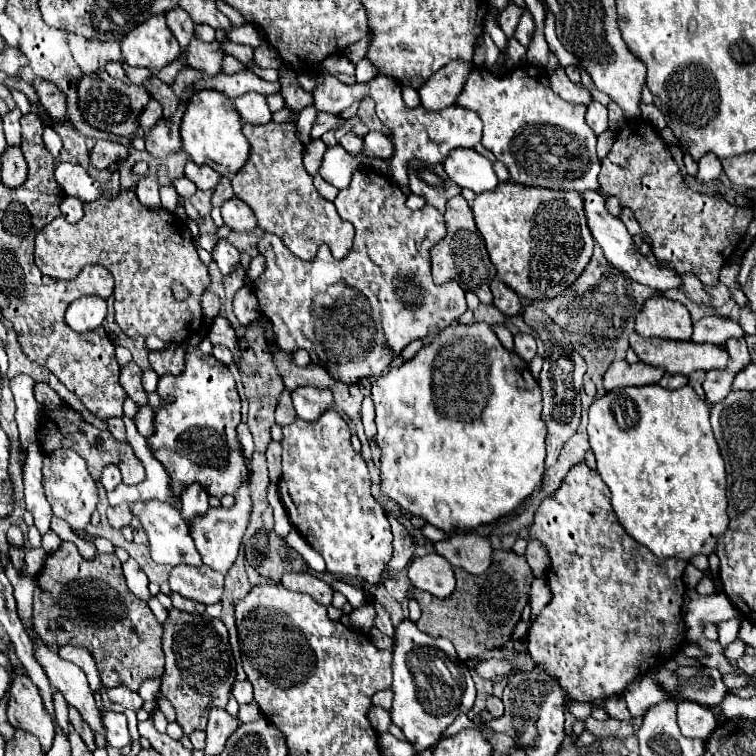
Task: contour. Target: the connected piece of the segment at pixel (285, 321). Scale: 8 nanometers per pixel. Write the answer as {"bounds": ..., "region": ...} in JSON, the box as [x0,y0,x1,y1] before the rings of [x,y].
{"bounds":[253,168,467,384],"region":[[[371,168],[357,170],[349,188],[341,190],[335,198],[339,216],[349,220],[357,230],[353,248],[343,260],[333,260],[329,252],[319,252],[315,260],[305,262],[291,254],[291,250],[277,236],[265,234],[261,238],[259,250],[267,258],[267,268],[253,282],[253,288],[261,312],[273,324],[273,332],[281,350],[295,352],[305,348],[311,356],[311,362],[323,364],[333,378],[341,380],[343,384],[355,384],[361,380],[371,382],[377,378],[377,374],[389,370],[393,358],[397,358],[409,342],[437,336],[467,310],[465,290],[457,280],[437,286],[431,276],[430,249],[447,234],[443,216],[429,204],[421,210],[409,210],[405,200],[407,196],[389,176]]]}

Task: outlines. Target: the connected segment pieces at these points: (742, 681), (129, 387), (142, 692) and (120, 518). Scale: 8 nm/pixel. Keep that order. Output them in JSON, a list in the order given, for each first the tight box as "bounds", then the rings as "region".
[{"bounds":[723,676,753,692],"region":[[[723,676],[723,682],[725,682],[725,686],[729,688],[729,692],[731,690],[735,690],[735,688],[739,688],[739,686],[749,686],[749,684],[753,684],[753,680],[749,678],[749,676]]]},{"bounds":[121,362,147,406],"region":[[[131,362],[121,368],[121,386],[125,388],[127,396],[137,404],[137,406],[147,406],[147,394],[141,386],[141,368]]]},{"bounds":[139,678,159,702],"region":[[[159,678],[143,682],[143,684],[141,684],[141,688],[139,688],[139,696],[141,696],[145,702],[155,700],[155,698],[159,696]]]},{"bounds":[107,504,133,528],"region":[[[121,504],[121,506],[111,506],[111,508],[107,510],[107,518],[109,518],[109,524],[111,524],[113,528],[129,526],[129,522],[131,522],[131,518],[133,518],[131,506],[125,506],[125,504]]]}]

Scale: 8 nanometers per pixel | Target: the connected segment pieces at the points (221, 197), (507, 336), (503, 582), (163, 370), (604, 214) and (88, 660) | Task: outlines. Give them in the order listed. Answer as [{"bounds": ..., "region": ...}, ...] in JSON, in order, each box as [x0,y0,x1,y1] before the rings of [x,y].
[{"bounds":[211,176,233,208],"region":[[[223,176],[223,178],[221,178],[221,182],[217,184],[215,192],[213,192],[211,204],[213,204],[213,206],[217,206],[217,208],[221,208],[221,206],[223,206],[223,202],[225,202],[225,200],[229,200],[231,196],[233,196],[231,180],[229,180],[229,176]]]},{"bounds":[493,324,513,352],"region":[[[497,324],[497,326],[493,326],[493,330],[495,330],[495,334],[497,334],[497,338],[501,340],[501,344],[509,350],[509,352],[513,352],[513,334],[503,326],[503,324]]]},{"bounds":[413,550,533,662],"region":[[[495,550],[491,568],[481,574],[469,574],[461,568],[455,568],[457,588],[449,598],[433,598],[423,590],[413,590],[415,600],[421,606],[421,618],[417,620],[417,628],[433,638],[447,638],[461,658],[461,662],[477,658],[485,648],[501,648],[511,638],[515,624],[523,608],[529,604],[529,590],[533,582],[531,568],[525,556],[515,552]]]},{"bounds":[149,346,187,376],"region":[[[177,346],[175,350],[173,348],[151,350],[149,352],[149,364],[159,376],[181,374],[185,370],[185,356],[187,356],[187,352],[183,346]]]},{"bounds":[581,190,681,290],"region":[[[587,190],[581,194],[583,196],[583,206],[585,206],[585,216],[587,216],[587,226],[593,234],[593,238],[597,240],[597,244],[601,246],[605,258],[609,264],[613,264],[617,270],[621,272],[627,272],[635,282],[641,282],[641,284],[649,284],[657,290],[667,290],[667,288],[679,288],[681,286],[681,280],[675,272],[671,272],[669,268],[657,268],[657,266],[651,266],[649,260],[645,256],[639,254],[637,246],[631,234],[627,231],[625,224],[617,218],[617,216],[611,216],[605,208],[605,200],[593,192],[593,190]]]},{"bounds":[59,646,101,690],"region":[[[61,646],[61,648],[59,648],[59,656],[61,656],[63,660],[69,660],[69,662],[77,664],[77,666],[87,674],[87,680],[89,680],[89,684],[93,686],[93,690],[101,690],[99,672],[97,672],[97,668],[95,668],[93,656],[91,656],[87,650],[81,650],[81,648],[75,648],[75,646]]]}]

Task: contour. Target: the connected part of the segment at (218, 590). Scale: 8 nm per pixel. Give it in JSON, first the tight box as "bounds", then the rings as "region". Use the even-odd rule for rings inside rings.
{"bounds":[169,566,225,604],"region":[[[175,566],[171,570],[169,584],[173,592],[203,604],[217,604],[225,588],[223,574],[209,566]]]}

